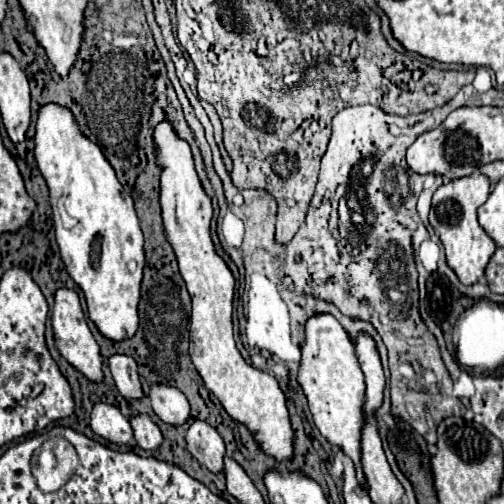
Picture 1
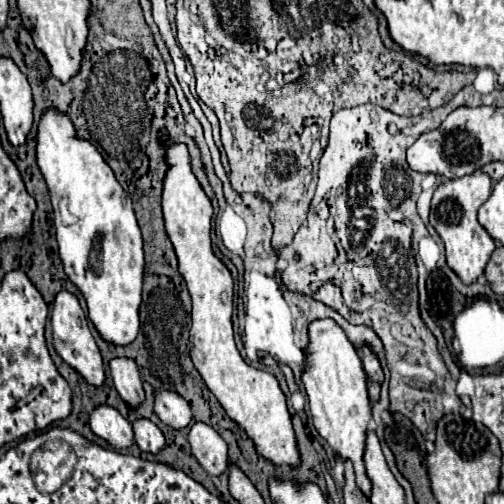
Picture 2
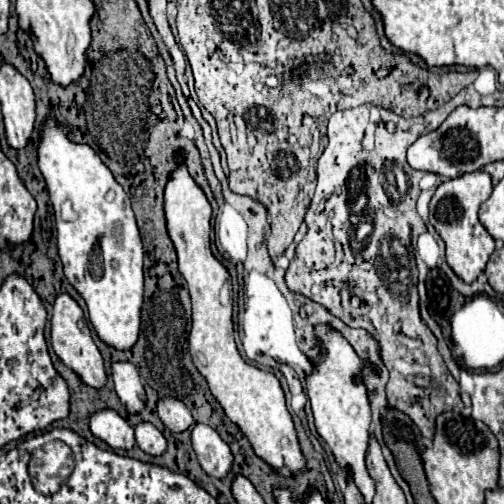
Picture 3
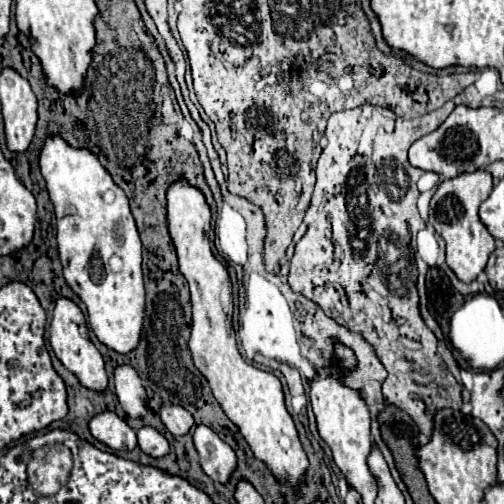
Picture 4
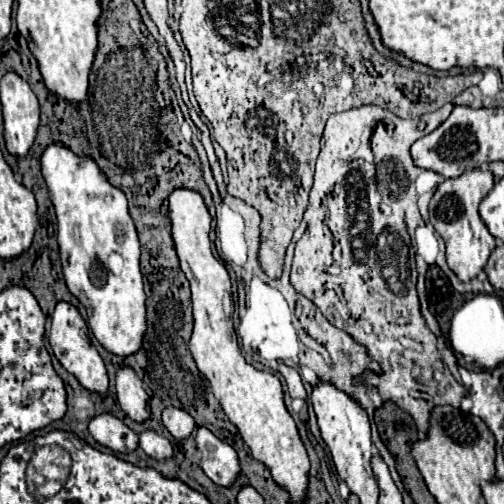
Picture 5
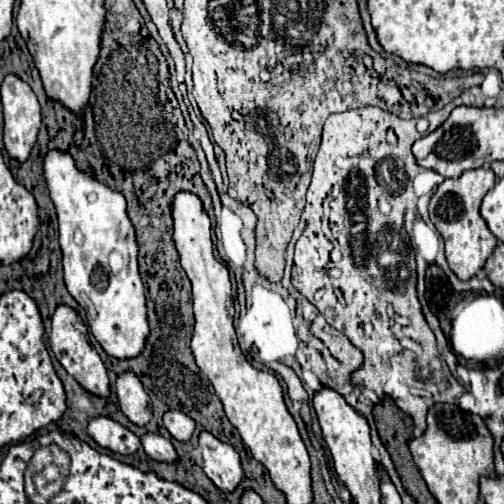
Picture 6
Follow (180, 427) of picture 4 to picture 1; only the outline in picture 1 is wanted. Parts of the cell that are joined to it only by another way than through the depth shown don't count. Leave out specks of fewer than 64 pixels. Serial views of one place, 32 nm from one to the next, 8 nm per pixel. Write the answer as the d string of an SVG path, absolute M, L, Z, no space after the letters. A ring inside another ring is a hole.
M164 384L152 386L150 398L152 408L162 422L170 426L182 426L190 420L190 404L182 392L176 392L176 388L168 388Z

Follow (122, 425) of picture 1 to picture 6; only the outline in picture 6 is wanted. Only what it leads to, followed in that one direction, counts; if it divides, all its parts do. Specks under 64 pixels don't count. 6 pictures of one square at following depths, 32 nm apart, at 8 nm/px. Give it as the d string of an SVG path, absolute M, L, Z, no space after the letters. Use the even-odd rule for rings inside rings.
M106 416L90 420L88 434L94 438L94 442L100 448L106 448L106 450L122 454L122 456L134 454L140 448L138 436L134 436L128 428L124 428L122 424L118 424L112 418L106 418Z

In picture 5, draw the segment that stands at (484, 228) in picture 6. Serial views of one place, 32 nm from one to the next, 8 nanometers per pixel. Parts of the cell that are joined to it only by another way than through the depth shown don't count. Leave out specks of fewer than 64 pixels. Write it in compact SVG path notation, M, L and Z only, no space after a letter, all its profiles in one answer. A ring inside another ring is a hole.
M476 168L464 172L454 180L444 180L430 200L430 222L446 242L446 260L450 270L462 282L470 282L486 266L488 256L496 246L494 236L488 232L486 224L478 214L478 206L482 198L492 190L492 186L494 174L488 168Z

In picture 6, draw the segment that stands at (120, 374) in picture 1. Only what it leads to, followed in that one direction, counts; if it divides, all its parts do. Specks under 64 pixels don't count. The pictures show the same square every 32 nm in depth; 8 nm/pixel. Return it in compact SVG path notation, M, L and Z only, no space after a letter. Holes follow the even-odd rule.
M132 372L118 376L116 396L118 396L120 410L126 414L126 418L132 424L146 426L150 422L150 418L152 418L150 396L146 394L144 386L140 384L140 380Z

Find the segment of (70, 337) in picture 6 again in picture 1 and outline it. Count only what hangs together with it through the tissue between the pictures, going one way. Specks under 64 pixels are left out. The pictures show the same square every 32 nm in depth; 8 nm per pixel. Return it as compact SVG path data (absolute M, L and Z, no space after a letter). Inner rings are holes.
M60 288L56 292L56 302L54 302L54 310L52 310L52 328L54 328L54 342L58 352L78 370L82 372L90 382L102 382L104 374L102 374L102 356L100 356L100 348L86 324L86 316L82 312L78 294L68 290L68 288Z

